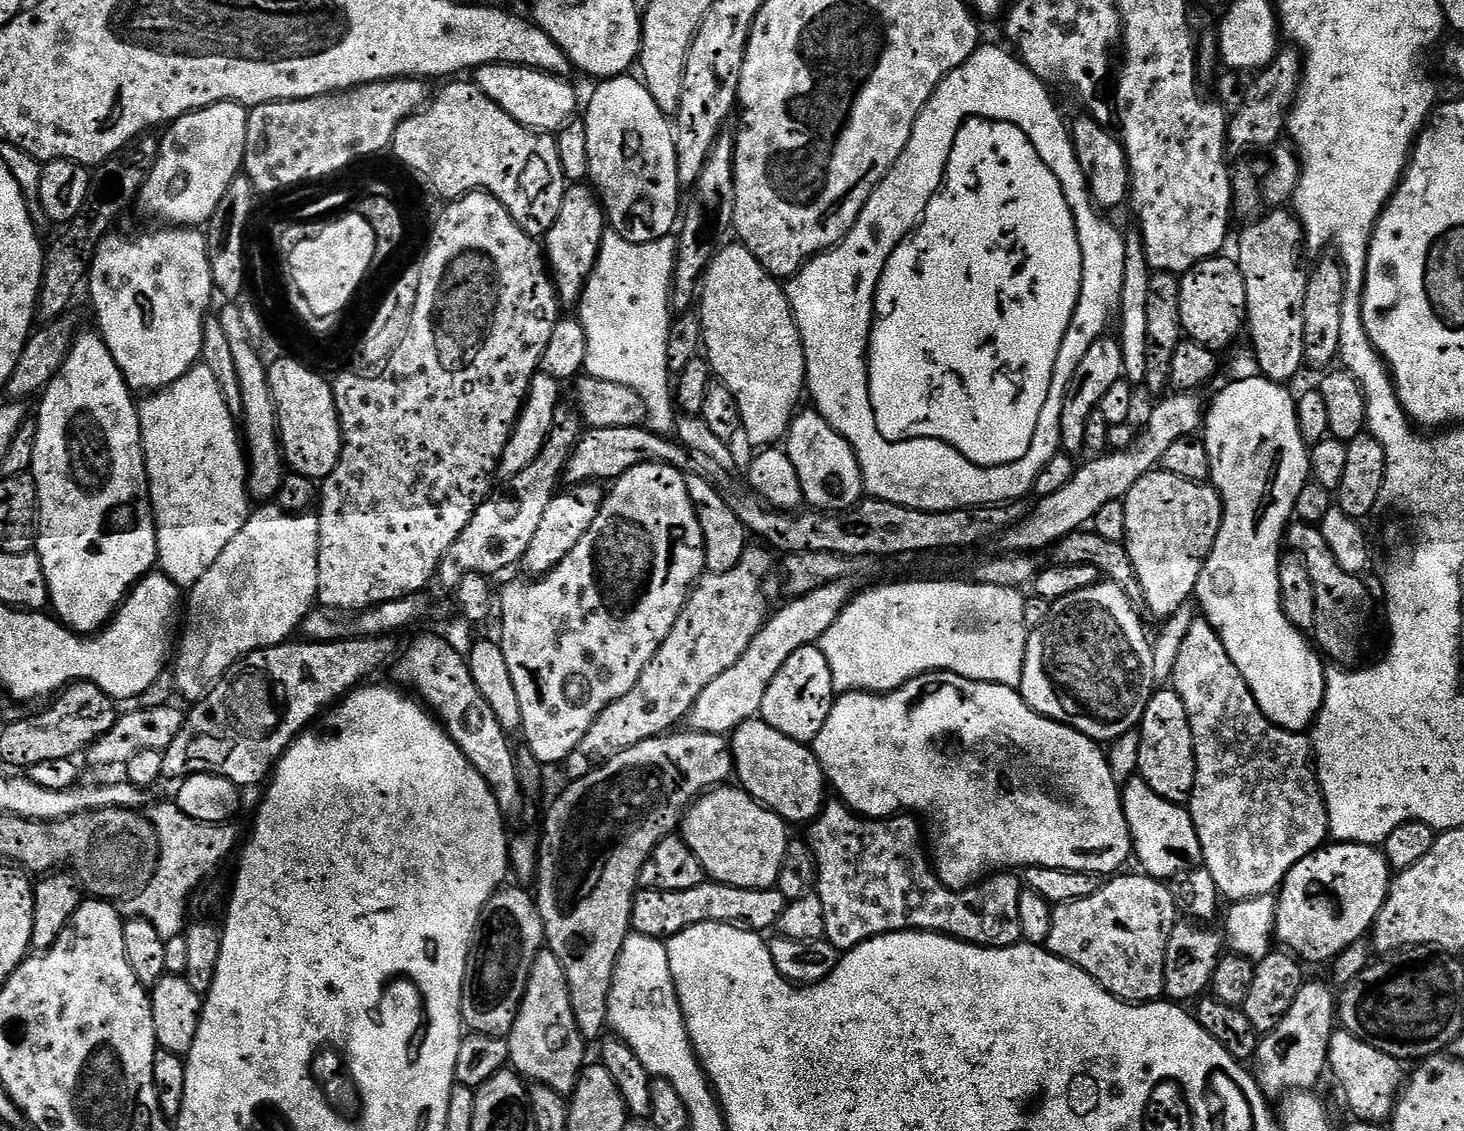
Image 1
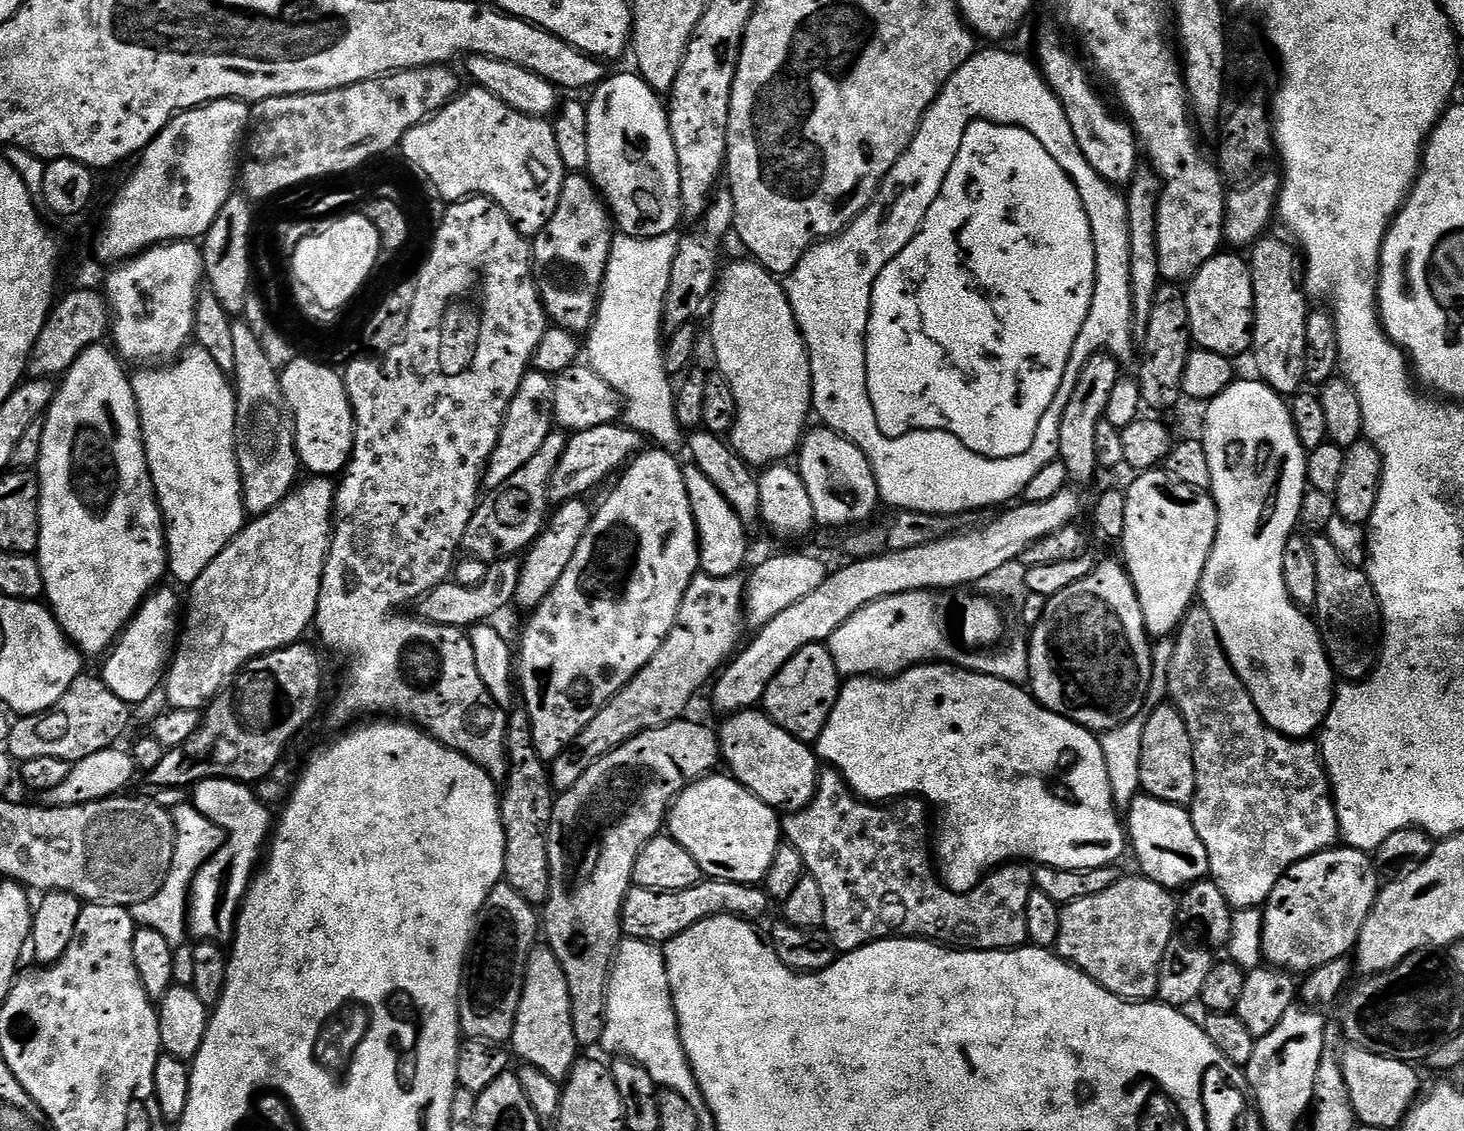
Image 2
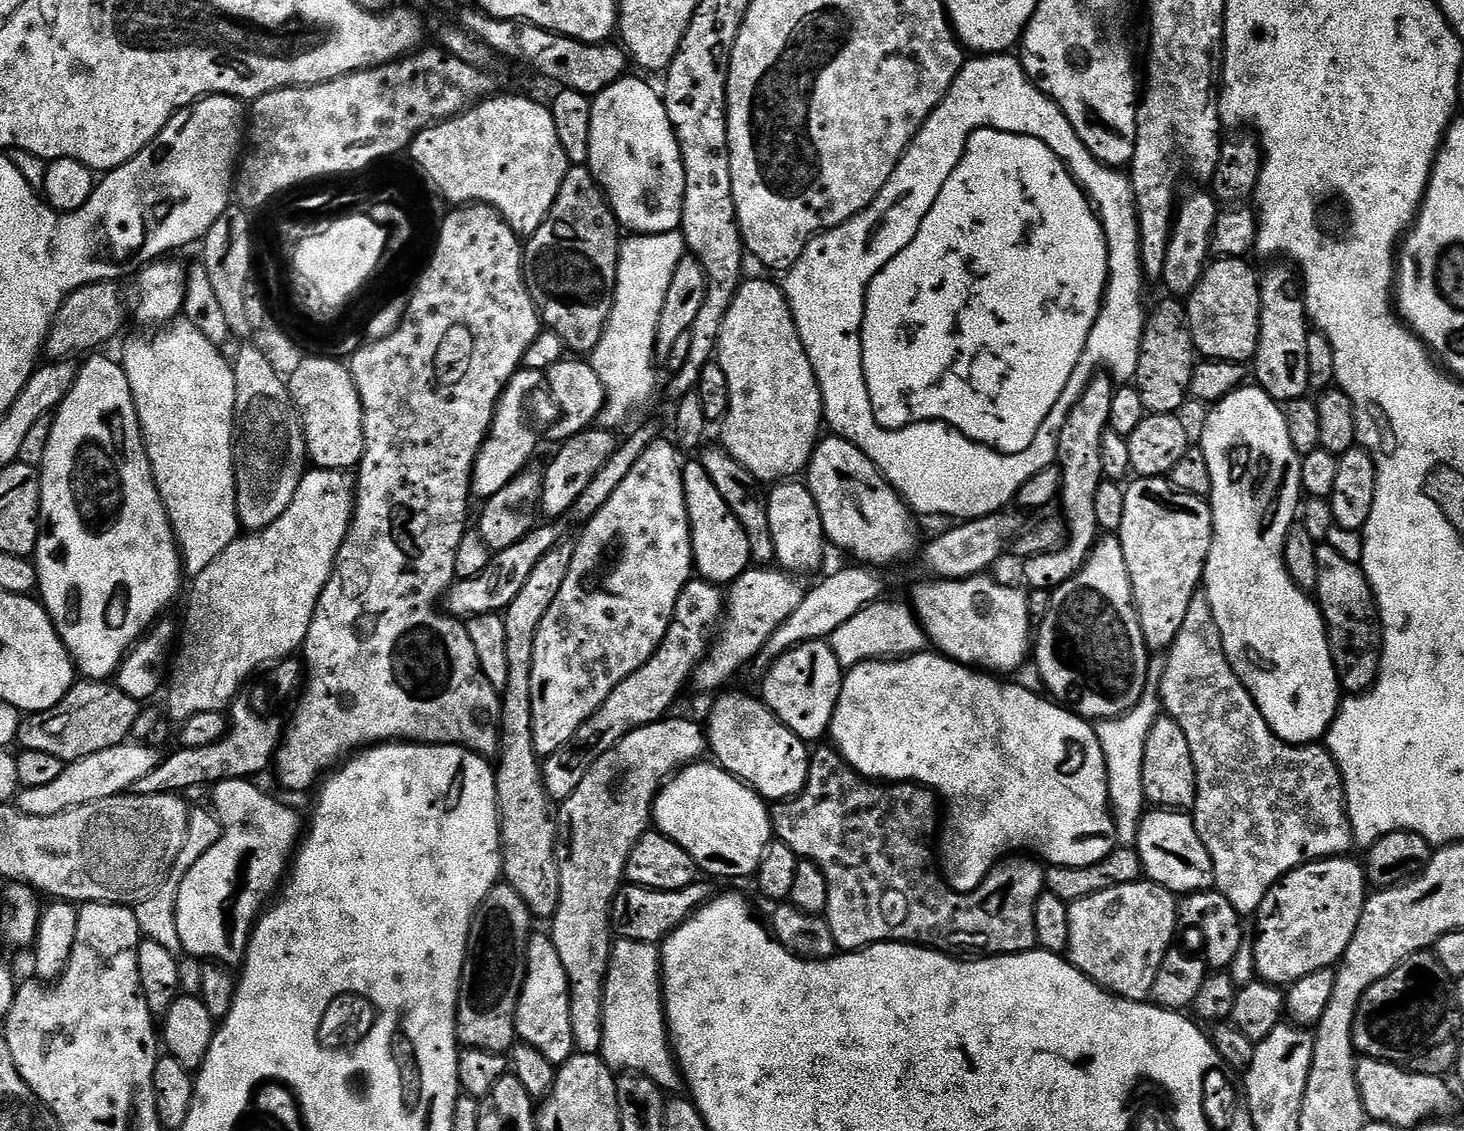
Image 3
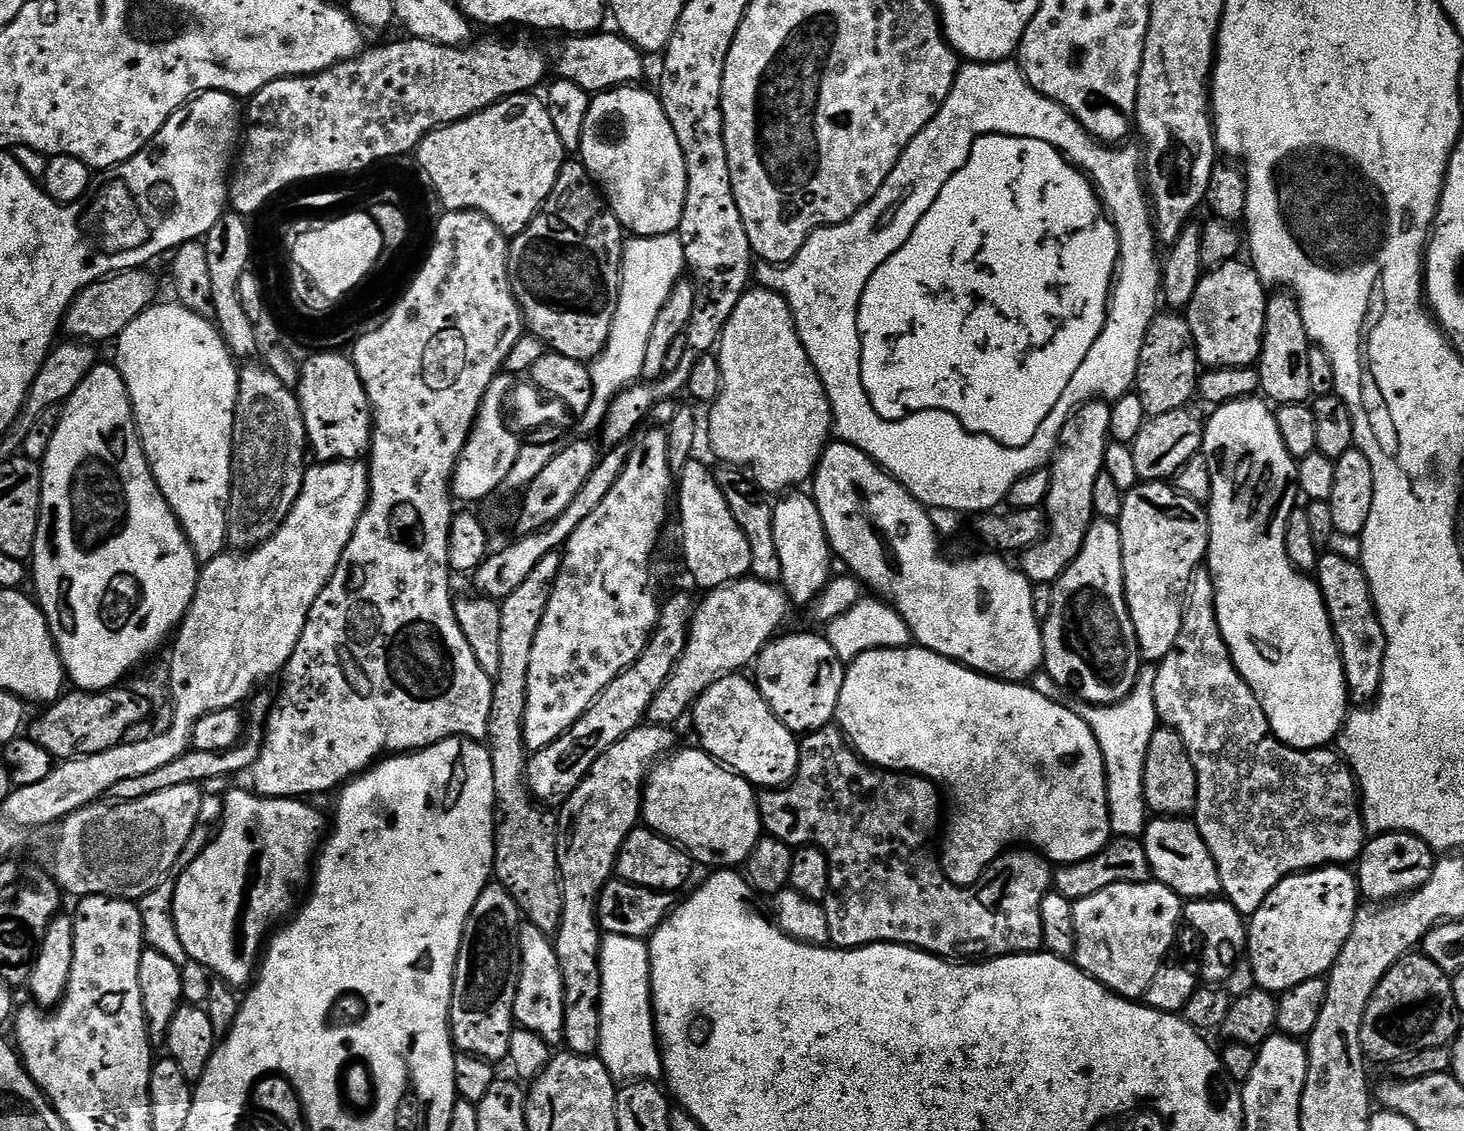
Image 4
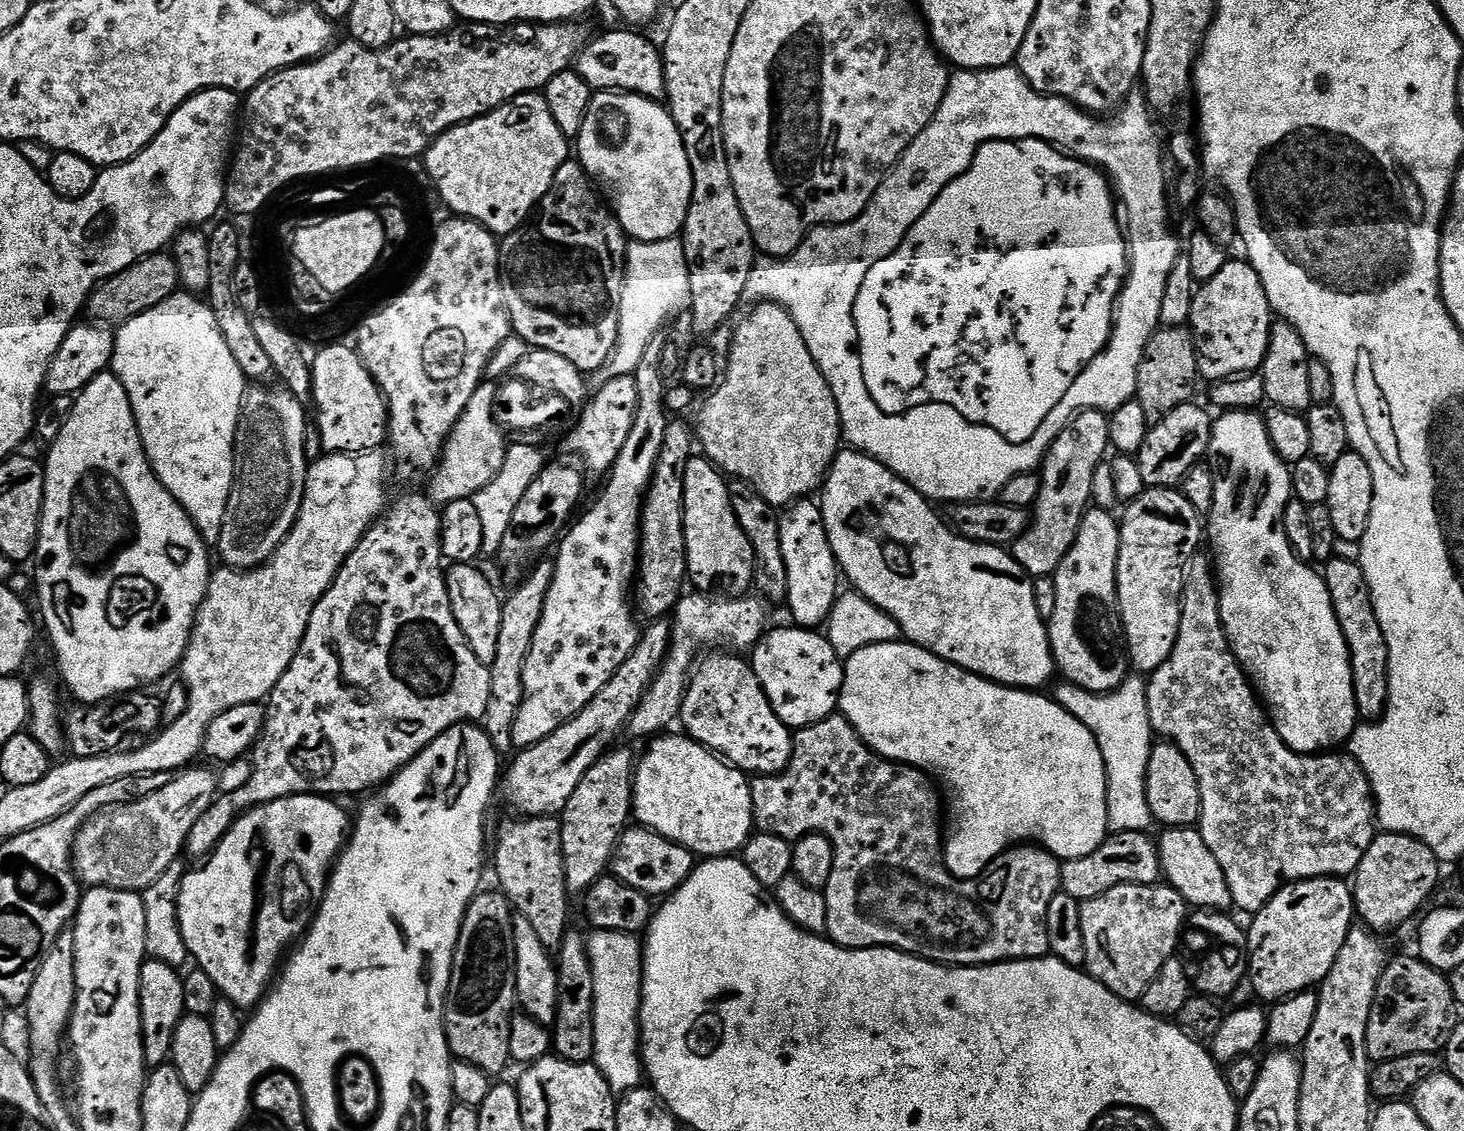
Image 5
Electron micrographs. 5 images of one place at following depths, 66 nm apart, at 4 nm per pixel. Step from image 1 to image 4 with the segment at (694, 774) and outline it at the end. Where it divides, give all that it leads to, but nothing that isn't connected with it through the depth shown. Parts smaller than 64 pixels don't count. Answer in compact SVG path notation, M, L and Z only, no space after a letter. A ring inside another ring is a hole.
M641 726L626 734L610 750L606 750L594 762L584 780L570 794L570 798L559 809L556 826L558 866L562 886L562 922L554 933L558 954L558 966L562 970L564 983L564 1042L563 1047L576 1056L596 1056L600 1046L600 921L596 919L596 903L602 890L613 879L616 859L622 842L638 827L642 820L644 786L654 767L661 758L667 757L677 747L672 728Z

